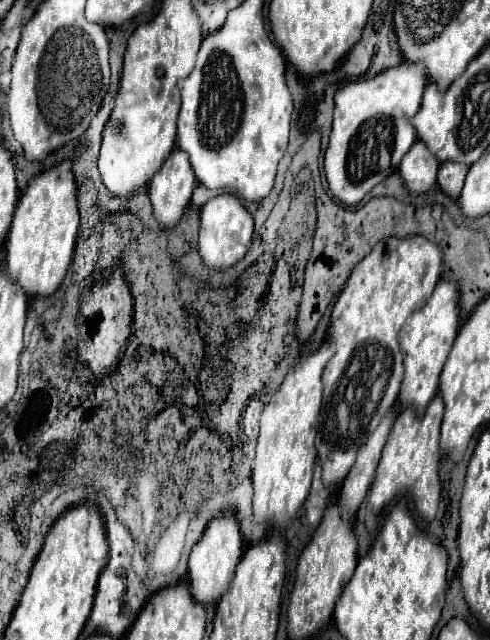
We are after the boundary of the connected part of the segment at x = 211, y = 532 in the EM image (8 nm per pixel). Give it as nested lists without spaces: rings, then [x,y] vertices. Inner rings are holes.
[[[223,511],[221,515],[209,521],[203,537],[193,547],[191,557],[189,557],[189,587],[197,603],[219,601],[219,597],[229,589],[235,567],[243,555],[243,545],[245,541],[243,541],[239,521],[231,511]]]

